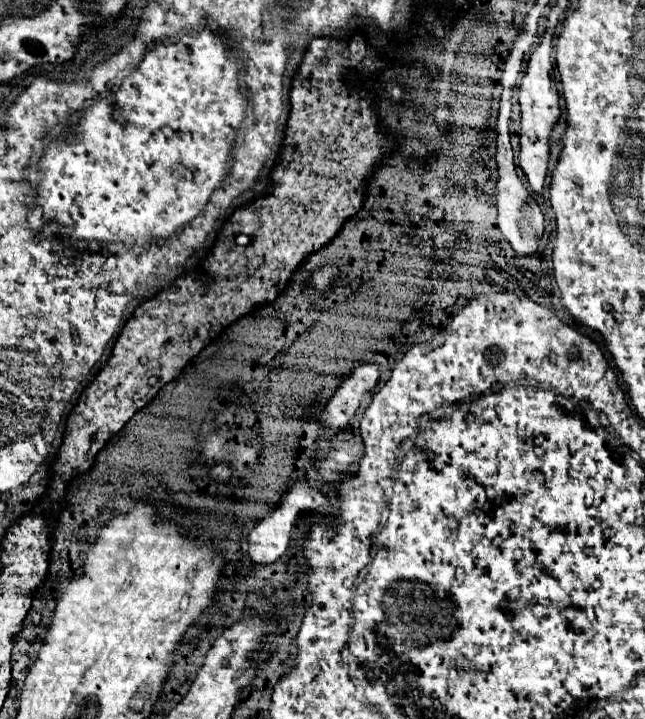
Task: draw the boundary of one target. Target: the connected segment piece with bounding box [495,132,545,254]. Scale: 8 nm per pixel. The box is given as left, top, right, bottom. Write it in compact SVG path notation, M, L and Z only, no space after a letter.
M497 132L497 151L495 162L497 162L497 224L505 236L505 240L513 246L517 254L535 254L539 250L539 238L543 234L543 212L537 204L537 200L531 196L531 192L525 188L521 178L517 176L517 166L515 166L515 154L510 142L499 142L499 138L507 138L507 132Z

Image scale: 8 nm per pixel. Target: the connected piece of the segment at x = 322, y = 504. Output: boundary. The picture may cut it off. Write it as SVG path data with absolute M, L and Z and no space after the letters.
M301 476L285 492L281 504L277 504L273 514L269 518L263 518L261 522L257 522L257 526L249 532L249 560L257 566L269 566L269 564L277 562L289 546L289 534L291 534L291 526L293 526L295 518L305 510L315 510L315 512L321 512L321 514L335 514L337 512L337 508L331 506L319 490L313 490L305 476Z

